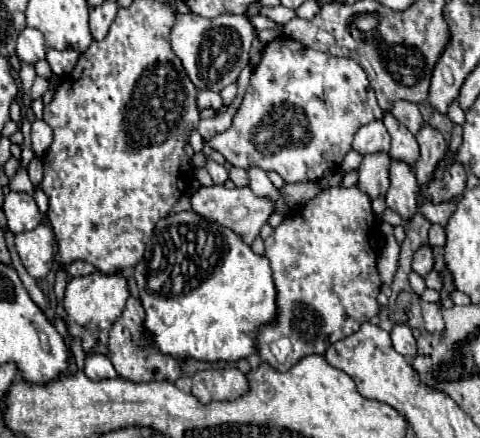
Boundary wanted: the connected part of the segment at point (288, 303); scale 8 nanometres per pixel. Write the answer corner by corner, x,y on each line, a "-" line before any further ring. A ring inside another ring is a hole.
355,185
349,189
329,187
299,211
301,213
291,213
273,229
273,235
265,239
265,257
271,263
277,289
277,317
271,323
261,325
257,331
259,339
265,343
279,339
279,335
285,335
291,341
291,355
287,359
289,367
305,355
323,355
329,345
359,331
365,321
379,313
375,299
381,287
377,273
377,221
367,195
363,195

